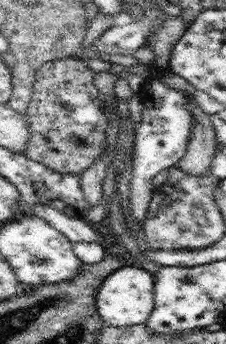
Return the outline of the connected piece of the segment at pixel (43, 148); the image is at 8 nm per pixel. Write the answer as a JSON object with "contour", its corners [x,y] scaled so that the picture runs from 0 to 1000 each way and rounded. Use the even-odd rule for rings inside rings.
{"contour":[[[314,163],[190,186],[159,209],[150,265],[102,337],[119,349],[119,366],[128,366],[137,387],[102,448],[137,465],[190,474],[226,494],[350,512],[358,494],[385,494],[403,480],[416,480],[460,439],[478,340],[447,273],[416,241],[416,209],[385,195],[385,183],[358,169]]]}

